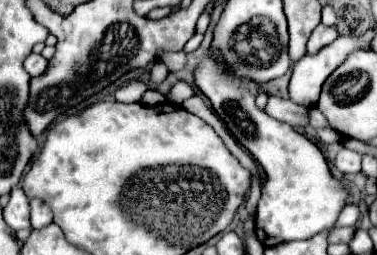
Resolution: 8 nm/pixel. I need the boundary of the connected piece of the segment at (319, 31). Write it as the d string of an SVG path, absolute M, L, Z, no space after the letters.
M320 23L320 25L312 31L312 35L310 35L310 39L308 39L308 53L320 51L320 49L326 47L328 43L332 43L336 37L338 37L338 31L336 31L334 25L328 27L328 25L322 25L322 23Z

